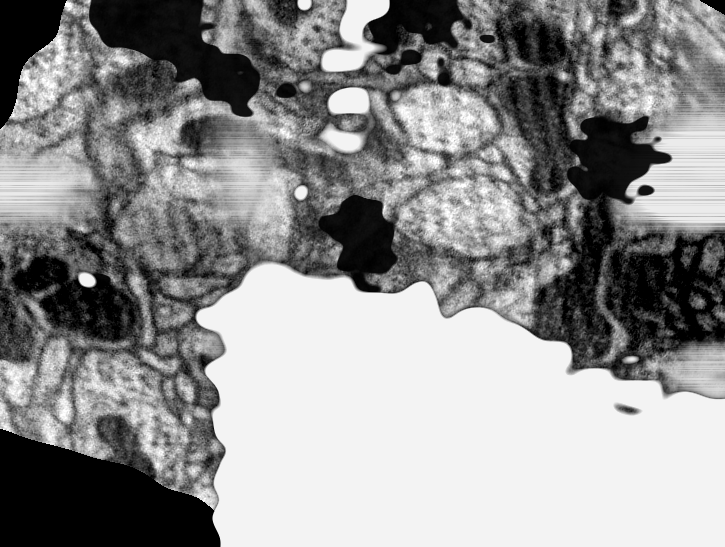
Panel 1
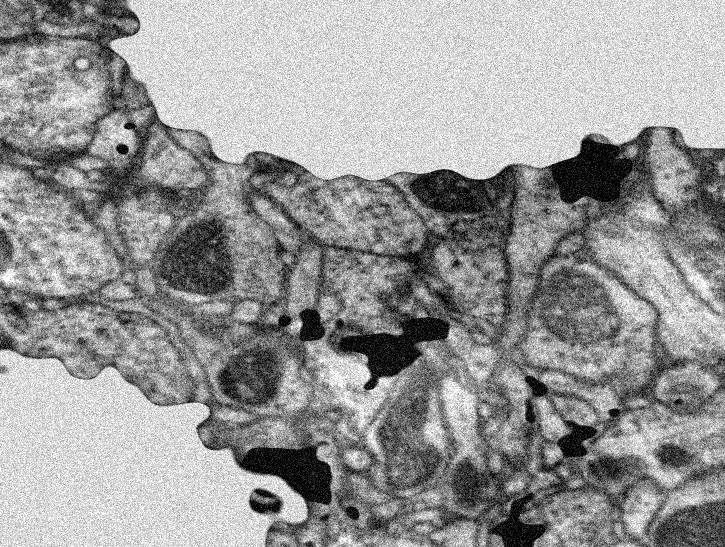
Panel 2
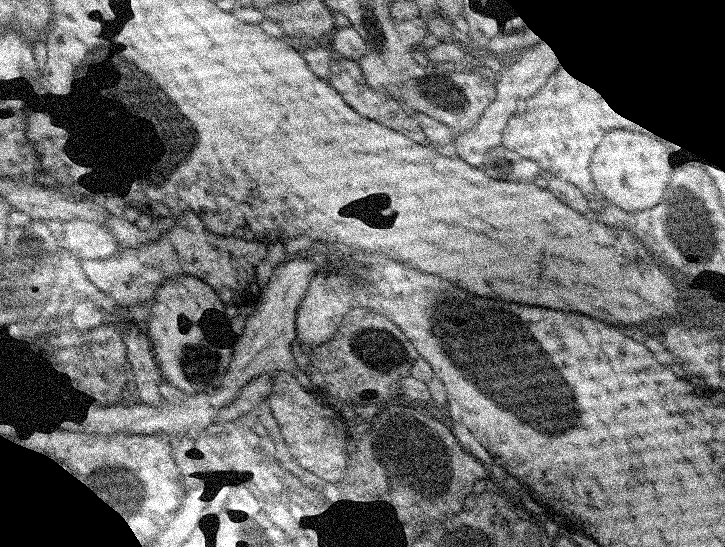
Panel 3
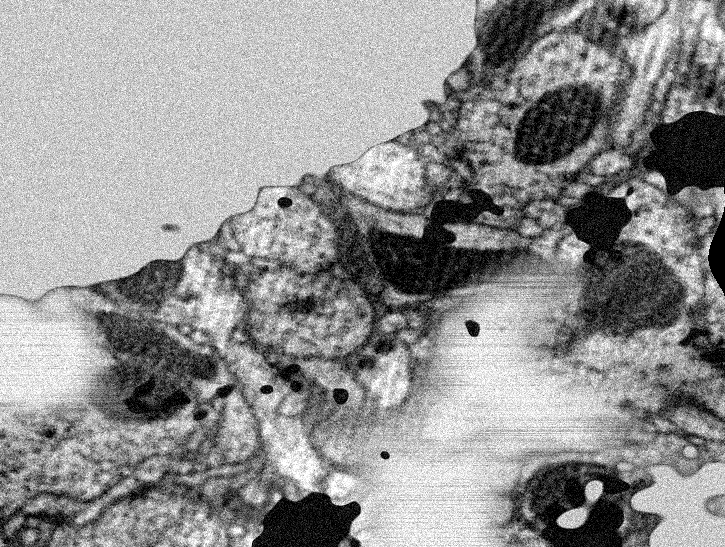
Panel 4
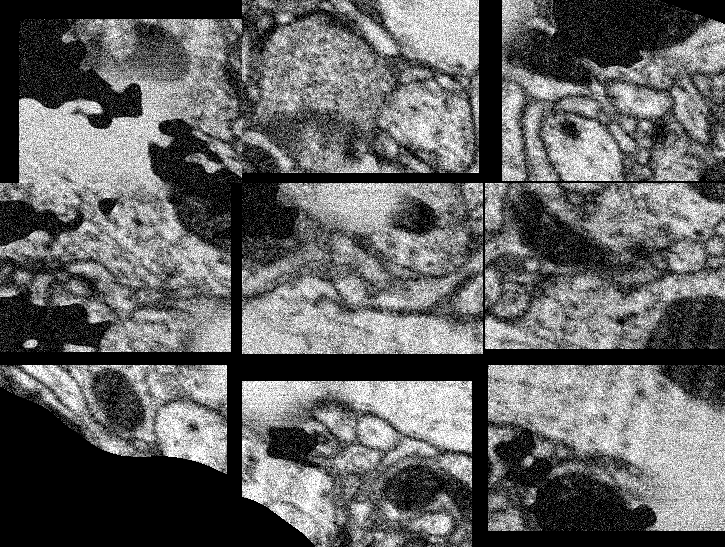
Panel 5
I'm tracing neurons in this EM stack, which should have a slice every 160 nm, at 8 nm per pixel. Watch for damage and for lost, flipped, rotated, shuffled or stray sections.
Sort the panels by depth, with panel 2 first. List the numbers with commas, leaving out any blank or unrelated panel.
2, 1, 4, 5, 3

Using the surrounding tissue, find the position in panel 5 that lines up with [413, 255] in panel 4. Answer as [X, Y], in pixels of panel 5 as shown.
[546, 218]

